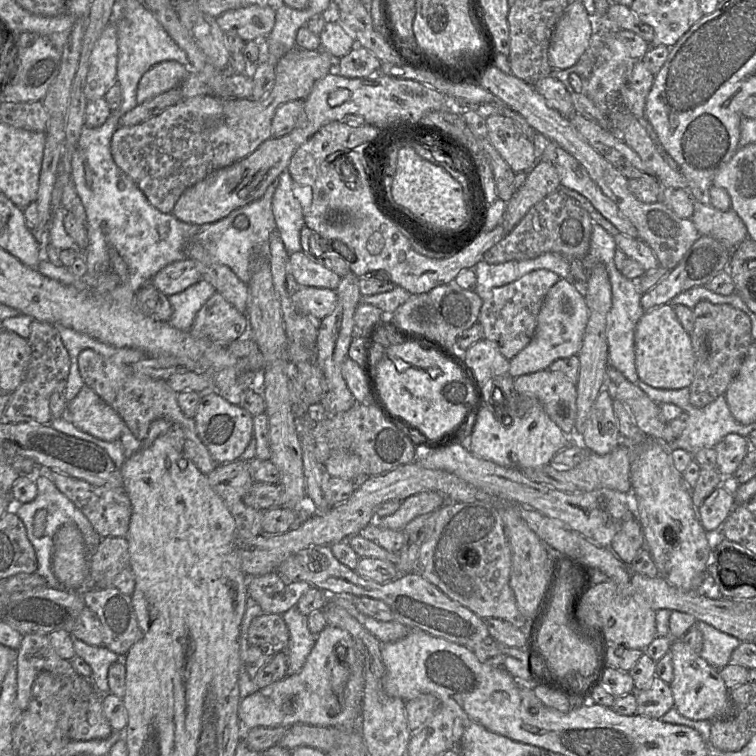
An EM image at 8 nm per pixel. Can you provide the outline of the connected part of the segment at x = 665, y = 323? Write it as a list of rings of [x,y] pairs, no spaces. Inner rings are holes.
[[[669,303],[644,312],[635,328],[634,350],[636,371],[644,383],[658,389],[681,389],[691,385],[695,358],[690,333],[684,330]]]

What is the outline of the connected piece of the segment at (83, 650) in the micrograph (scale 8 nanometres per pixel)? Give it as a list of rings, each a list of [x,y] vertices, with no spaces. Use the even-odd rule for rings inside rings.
[[[75,637],[72,640],[76,656],[85,660],[92,669],[91,680],[96,690],[102,695],[109,693],[108,669],[121,660],[121,656],[104,646],[92,646]]]

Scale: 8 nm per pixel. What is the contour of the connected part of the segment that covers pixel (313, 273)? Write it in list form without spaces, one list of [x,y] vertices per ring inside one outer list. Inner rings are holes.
[[[304,252],[289,254],[290,271],[299,286],[336,290],[341,277],[325,266],[312,261]]]

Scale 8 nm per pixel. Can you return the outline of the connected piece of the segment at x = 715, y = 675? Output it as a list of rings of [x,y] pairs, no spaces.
[[[674,639],[670,646],[673,665],[673,680],[669,684],[674,698],[674,707],[684,717],[692,720],[713,720],[732,716],[734,706],[730,692],[719,670],[710,666],[681,639]]]

